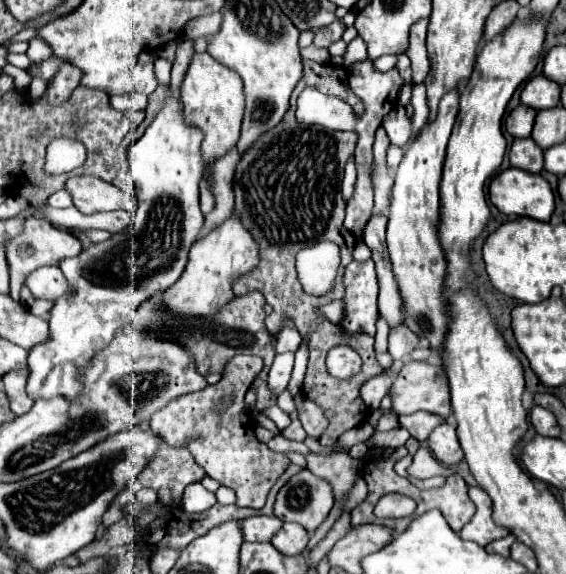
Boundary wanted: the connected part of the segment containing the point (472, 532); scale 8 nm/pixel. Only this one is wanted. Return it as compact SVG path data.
M469 489L469 497L477 507L477 513L473 515L473 519L461 529L461 539L467 541L475 541L479 545L487 545L495 539L503 539L509 535L507 529L499 527L493 523L491 519L491 499L483 489Z

